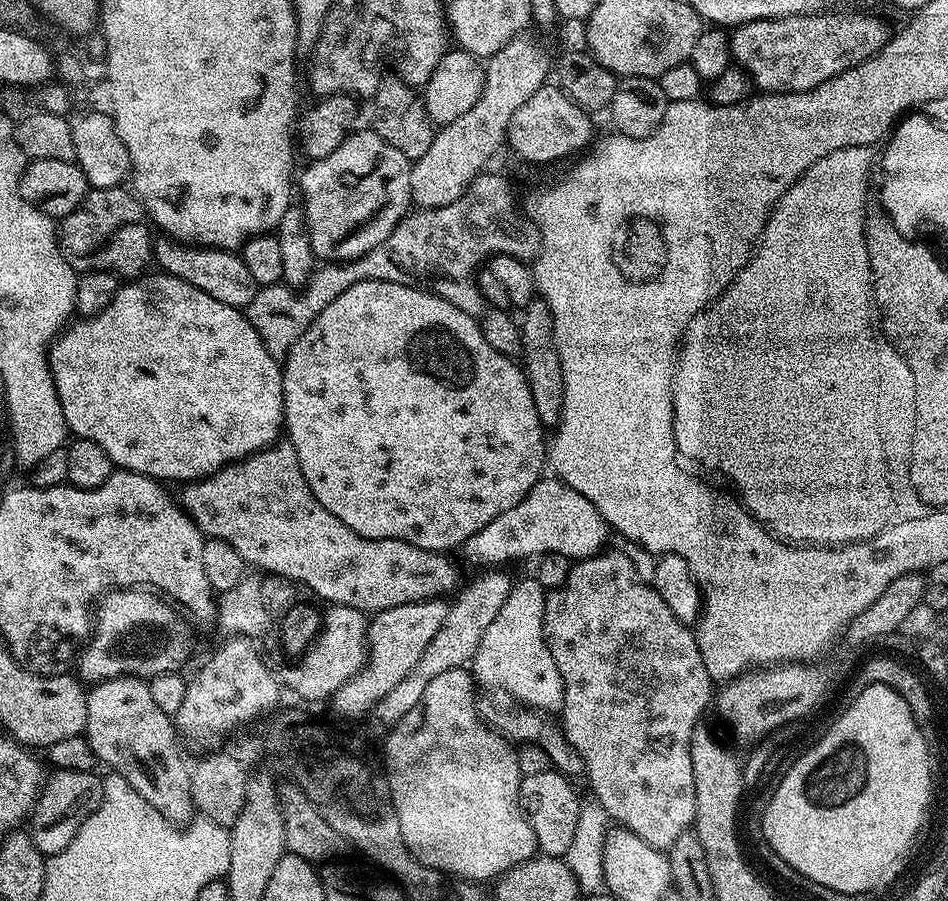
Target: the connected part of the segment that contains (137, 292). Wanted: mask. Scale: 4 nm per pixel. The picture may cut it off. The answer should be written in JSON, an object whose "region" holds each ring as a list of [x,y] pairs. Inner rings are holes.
{"region":[[[145,275],[143,279],[136,278],[125,283],[118,290],[114,302],[110,302],[110,306],[103,308],[98,315],[91,319],[77,319],[71,326],[65,327],[52,341],[52,347],[48,350],[48,365],[52,368],[58,402],[62,402],[64,421],[73,437],[98,442],[98,446],[110,454],[113,465],[125,472],[137,472],[161,482],[195,482],[212,476],[227,464],[244,460],[277,443],[284,422],[284,374],[281,361],[266,350],[262,338],[258,338],[258,330],[250,326],[247,315],[241,309],[226,306],[226,302],[218,302],[218,298],[210,298],[210,294],[198,290],[198,286],[190,286],[190,282],[181,276],[159,275]]]}

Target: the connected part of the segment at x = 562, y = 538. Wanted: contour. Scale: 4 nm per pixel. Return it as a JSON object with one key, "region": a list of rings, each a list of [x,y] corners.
{"region":[[[542,478],[528,491],[518,506],[510,506],[506,514],[498,514],[494,522],[486,522],[478,534],[470,534],[462,546],[464,560],[473,564],[476,570],[496,570],[508,566],[511,560],[524,560],[527,556],[553,552],[567,556],[570,561],[584,560],[594,556],[605,547],[610,529],[586,498],[569,484],[555,478]]]}

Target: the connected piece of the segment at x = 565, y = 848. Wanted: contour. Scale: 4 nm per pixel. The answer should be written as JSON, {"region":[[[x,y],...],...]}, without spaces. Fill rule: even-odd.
{"region":[[[532,772],[523,777],[518,790],[518,806],[530,826],[534,830],[537,849],[546,856],[564,857],[570,850],[570,842],[574,842],[574,830],[578,830],[578,814],[582,803],[572,789],[573,781],[562,772]]]}

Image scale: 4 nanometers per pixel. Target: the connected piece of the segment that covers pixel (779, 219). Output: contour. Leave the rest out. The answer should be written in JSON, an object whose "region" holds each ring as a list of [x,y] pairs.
{"region":[[[867,144],[834,150],[826,154],[826,158],[811,164],[790,185],[784,197],[768,213],[764,232],[744,269],[734,278],[734,282],[730,282],[730,286],[717,300],[712,301],[703,312],[699,312],[689,322],[676,354],[676,369],[672,375],[672,429],[677,453],[685,461],[693,460],[694,463],[701,464],[706,471],[717,472],[722,479],[729,480],[733,488],[731,491],[738,497],[745,510],[758,523],[763,524],[773,536],[793,546],[856,544],[860,540],[874,538],[888,528],[888,508],[892,496],[888,484],[882,482],[884,478],[876,456],[876,442],[872,442],[874,434],[870,434],[870,412],[878,410],[878,404],[880,408],[886,404],[908,406],[916,398],[916,384],[913,380],[908,380],[908,376],[898,376],[898,378],[906,378],[903,381],[896,380],[896,376],[880,376],[880,356],[882,360],[886,360],[882,362],[882,368],[888,368],[890,372],[894,368],[892,364],[896,364],[896,368],[904,368],[904,366],[900,363],[899,357],[894,356],[891,349],[888,349],[888,345],[884,344],[884,340],[880,339],[873,329],[874,324],[868,319],[870,314],[868,278],[872,275],[872,271],[864,237],[864,215],[870,203],[868,171],[872,168],[872,151],[873,149]]]}

